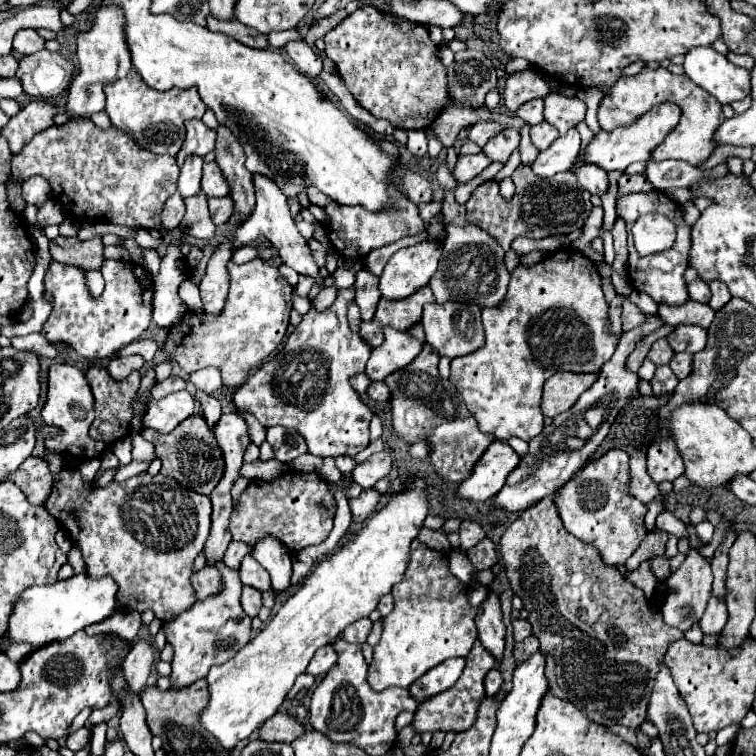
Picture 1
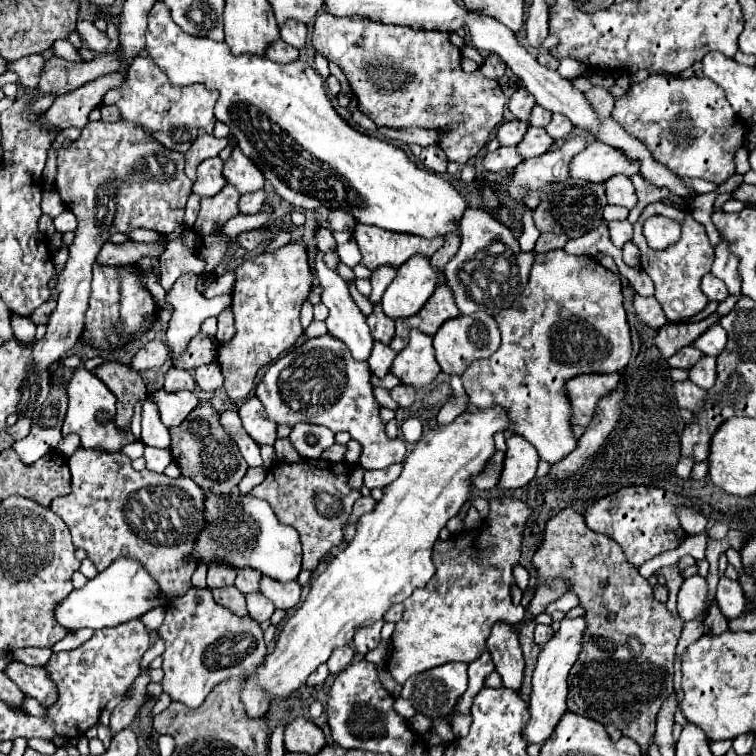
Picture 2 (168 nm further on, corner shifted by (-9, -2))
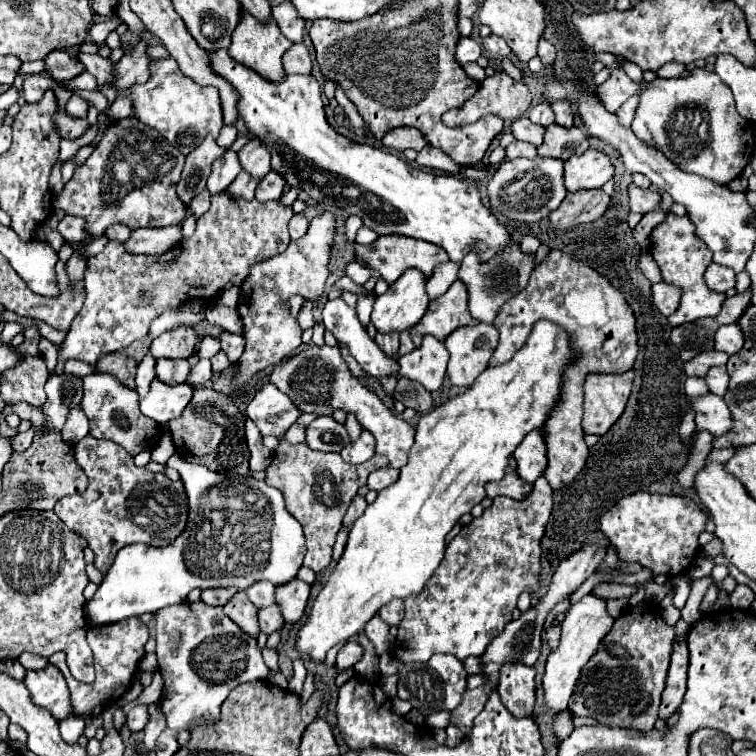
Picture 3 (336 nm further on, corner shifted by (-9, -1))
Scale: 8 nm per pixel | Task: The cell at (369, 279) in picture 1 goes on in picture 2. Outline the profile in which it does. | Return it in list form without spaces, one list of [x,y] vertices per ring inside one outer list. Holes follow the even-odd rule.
[[[375,303],[373,305],[373,313],[367,317],[367,325],[369,325],[371,335],[373,335],[375,341],[381,341],[385,345],[391,341],[393,331],[395,331],[395,323],[393,323],[393,319],[389,319],[381,311],[381,303]]]

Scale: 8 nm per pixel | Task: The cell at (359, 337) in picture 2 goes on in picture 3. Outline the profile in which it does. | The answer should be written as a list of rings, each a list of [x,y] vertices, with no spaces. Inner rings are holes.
[[[341,298],[327,300],[323,306],[323,324],[339,342],[347,344],[351,356],[369,376],[385,378],[399,374],[399,362],[383,354],[361,326],[355,308],[347,306]]]

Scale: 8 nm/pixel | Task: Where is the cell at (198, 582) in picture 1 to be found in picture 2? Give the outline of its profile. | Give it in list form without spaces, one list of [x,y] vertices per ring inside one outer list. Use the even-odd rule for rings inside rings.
[[[233,585],[233,587],[223,587],[223,589],[215,587],[215,589],[211,589],[211,593],[213,593],[213,597],[217,599],[219,605],[231,609],[231,611],[237,613],[237,615],[247,615],[245,597],[241,595],[241,591],[237,591],[235,585]]]

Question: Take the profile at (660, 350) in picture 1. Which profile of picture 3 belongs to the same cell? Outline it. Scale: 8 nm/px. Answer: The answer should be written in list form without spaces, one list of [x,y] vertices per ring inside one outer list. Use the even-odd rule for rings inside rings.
[[[717,350],[703,352],[703,354],[699,354],[697,358],[685,362],[685,372],[687,372],[687,376],[705,378],[705,374],[709,372],[709,368],[721,366],[721,364],[725,364],[727,360],[729,360],[729,354],[725,354],[725,352],[717,352]]]

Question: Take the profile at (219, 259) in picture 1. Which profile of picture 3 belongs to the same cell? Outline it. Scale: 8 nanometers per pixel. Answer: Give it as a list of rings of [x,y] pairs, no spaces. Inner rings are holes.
[[[223,332],[219,338],[221,338],[221,348],[229,358],[229,364],[237,364],[245,348],[245,338],[231,332]]]

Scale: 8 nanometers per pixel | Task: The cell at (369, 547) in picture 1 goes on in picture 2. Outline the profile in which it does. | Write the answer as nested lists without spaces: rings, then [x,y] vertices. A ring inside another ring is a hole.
[[[501,407],[469,409],[461,413],[453,423],[445,427],[435,427],[421,437],[411,455],[405,459],[403,473],[383,489],[383,499],[377,503],[375,511],[359,519],[355,539],[337,557],[331,559],[329,567],[317,579],[313,579],[309,595],[281,627],[275,649],[265,657],[257,671],[245,675],[239,687],[239,697],[245,705],[245,713],[249,713],[249,719],[263,719],[269,713],[271,705],[289,699],[301,685],[305,685],[307,677],[329,659],[335,647],[351,645],[357,629],[383,619],[385,611],[391,605],[403,603],[415,589],[425,587],[425,583],[435,573],[429,557],[439,531],[453,515],[457,515],[461,505],[469,499],[471,475],[483,471],[485,463],[495,451],[493,435],[505,429],[507,417]]]

